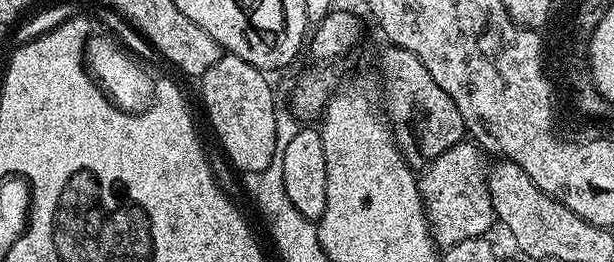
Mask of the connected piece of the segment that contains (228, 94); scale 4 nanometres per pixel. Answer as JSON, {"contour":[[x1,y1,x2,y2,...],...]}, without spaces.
{"contour":[[223,53,200,79,202,102,210,117,210,126,226,153,226,158,238,170,257,176,272,164,272,156,280,153,278,114,274,111,274,90,265,73,240,56]]}

